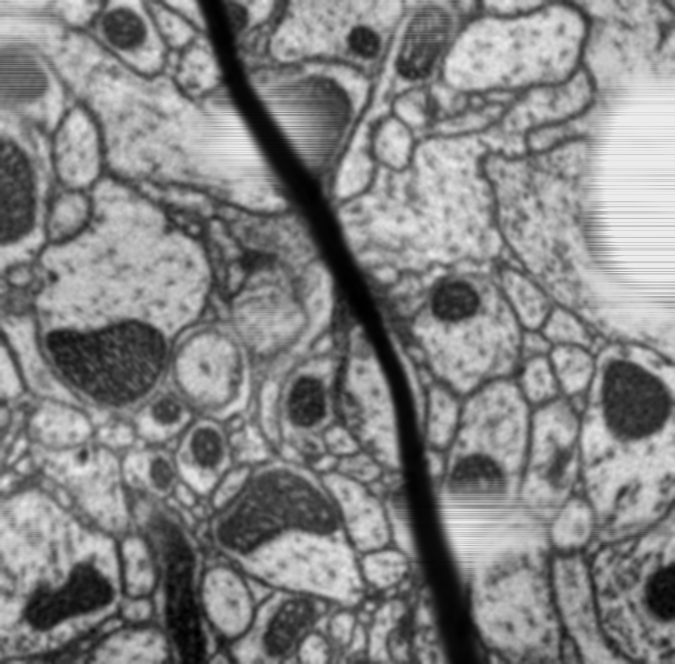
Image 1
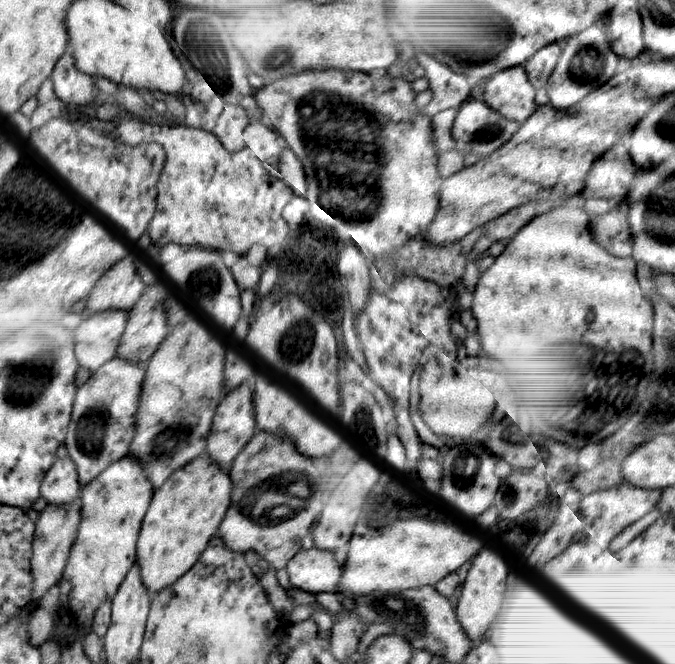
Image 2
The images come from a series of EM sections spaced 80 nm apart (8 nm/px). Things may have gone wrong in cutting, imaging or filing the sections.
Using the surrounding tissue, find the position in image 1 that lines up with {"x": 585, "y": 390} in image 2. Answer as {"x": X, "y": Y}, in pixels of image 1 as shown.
{"x": 116, "y": 363}

